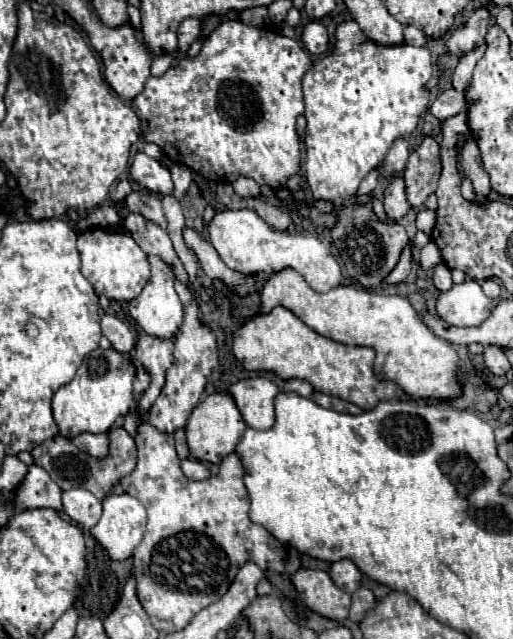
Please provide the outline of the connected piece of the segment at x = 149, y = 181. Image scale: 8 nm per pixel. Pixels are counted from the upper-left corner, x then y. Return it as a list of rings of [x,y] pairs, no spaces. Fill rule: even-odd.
[[[143,152],[135,154],[135,160],[131,164],[131,178],[157,194],[171,194],[173,192],[173,180],[169,174],[169,168],[165,168],[159,160],[153,160],[149,156],[145,156]]]

